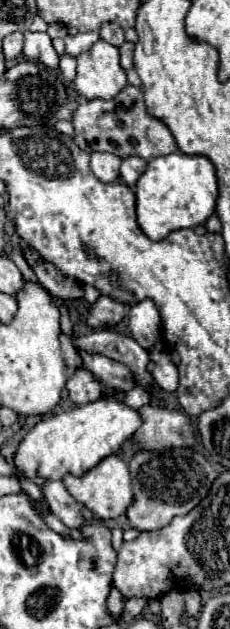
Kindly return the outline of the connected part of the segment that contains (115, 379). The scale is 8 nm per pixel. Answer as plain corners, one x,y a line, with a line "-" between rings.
78,349
78,355
84,363
84,369
88,369
102,385
114,387
120,391
130,391
136,385
134,375
126,365
122,365
114,359
108,359
100,353
88,353
82,349

